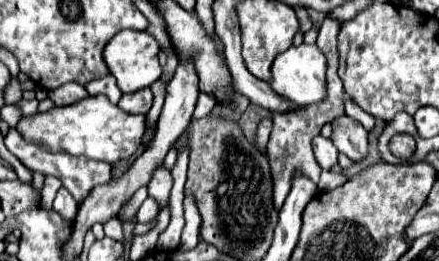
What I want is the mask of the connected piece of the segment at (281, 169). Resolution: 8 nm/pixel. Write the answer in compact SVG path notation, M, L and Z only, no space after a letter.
M324 20L320 32L318 32L318 40L316 46L324 52L326 60L328 60L328 100L322 100L320 104L308 104L308 106L298 106L294 108L294 112L272 112L272 120L274 120L274 128L270 134L270 142L268 142L268 162L270 162L270 172L272 172L272 202L276 204L276 210L282 208L284 198L290 192L290 174L294 170L302 170L304 176L308 176L312 182L320 180L320 172L322 168L316 164L316 158L312 154L312 146L310 140L314 136L320 134L320 128L324 122L332 122L336 116L344 114L344 98L346 92L342 88L342 80L338 78L338 50L336 50L336 34L338 34L340 22L334 20Z

